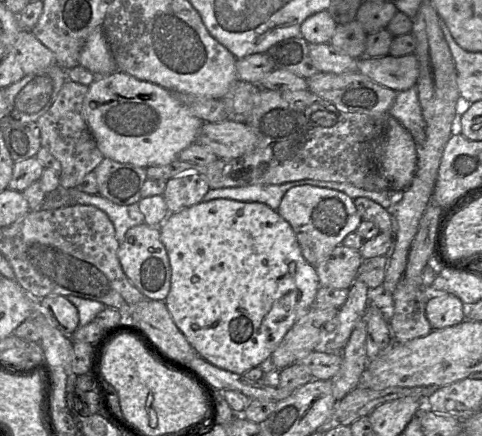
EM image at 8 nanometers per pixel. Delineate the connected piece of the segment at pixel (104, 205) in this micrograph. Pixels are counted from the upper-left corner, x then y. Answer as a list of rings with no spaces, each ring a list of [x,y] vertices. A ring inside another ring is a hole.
[[[78,189],[64,191],[68,191],[71,194],[74,203],[93,205],[104,211],[114,226],[115,235],[119,242],[123,240],[129,228],[145,223],[138,203],[120,205],[99,193],[88,194]]]

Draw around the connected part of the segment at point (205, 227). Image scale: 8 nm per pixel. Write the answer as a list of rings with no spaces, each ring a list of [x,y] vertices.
[[[215,198],[209,201],[200,201],[177,212],[169,213],[165,221],[159,226],[159,232],[160,240],[169,258],[171,270],[170,290],[164,302],[174,323],[197,354],[221,369],[241,375],[256,366],[267,367],[272,352],[284,335],[295,321],[314,304],[315,295],[320,287],[317,271],[303,257],[290,224],[278,214],[277,210],[271,209],[265,203]]]

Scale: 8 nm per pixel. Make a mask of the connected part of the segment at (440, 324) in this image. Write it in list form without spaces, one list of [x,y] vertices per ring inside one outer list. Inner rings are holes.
[[[446,291],[430,294],[425,306],[432,330],[454,326],[466,319],[466,306],[455,295]]]

